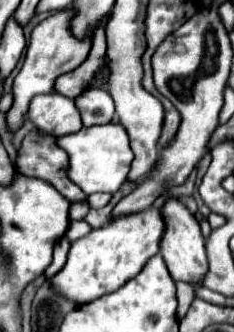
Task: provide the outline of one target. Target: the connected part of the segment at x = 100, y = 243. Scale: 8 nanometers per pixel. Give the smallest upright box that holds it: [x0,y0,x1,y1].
[51,208,163,304]

